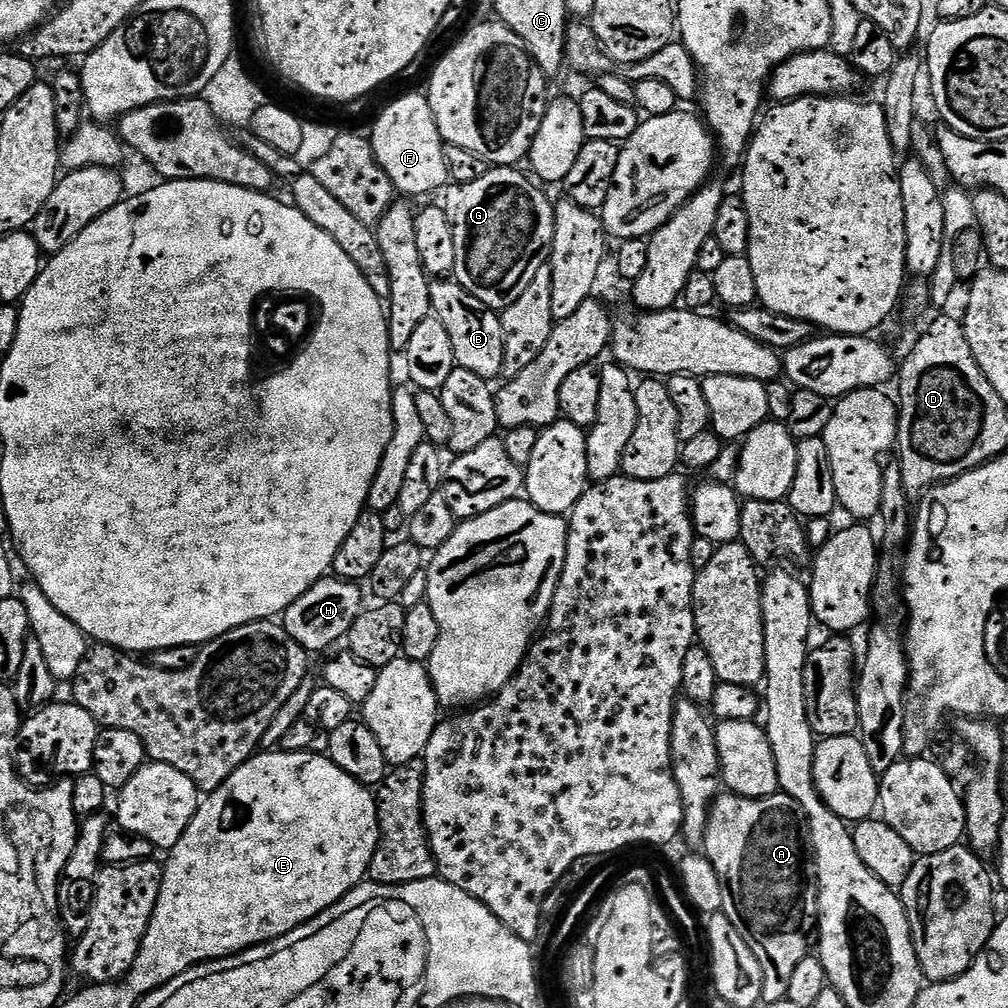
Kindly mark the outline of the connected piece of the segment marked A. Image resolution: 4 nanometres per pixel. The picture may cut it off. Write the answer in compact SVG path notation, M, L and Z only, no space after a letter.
M782 791L777 792L774 796L764 796L760 800L751 800L745 796L721 794L713 800L712 808L708 812L708 828L704 832L702 852L703 855L707 856L708 861L711 862L718 874L718 882L722 886L722 911L724 916L730 918L734 930L738 930L738 934L742 934L742 938L748 943L750 950L754 950L754 958L758 958L758 966L762 966L762 974L764 975L762 978L763 1003L771 1006L774 1002L787 1000L790 990L790 974L794 974L794 969L798 966L798 962L802 962L802 958L810 955L808 935L811 932L813 935L818 928L818 888L814 883L814 857L810 836L806 831L806 817L800 809L800 803Z

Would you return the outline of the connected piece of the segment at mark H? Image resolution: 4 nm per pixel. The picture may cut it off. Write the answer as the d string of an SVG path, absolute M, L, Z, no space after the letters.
M335 578L319 580L282 613L284 629L290 634L290 638L294 638L294 642L301 644L309 654L324 652L339 640L341 643L365 607L366 603L360 588L359 583L350 580Z

